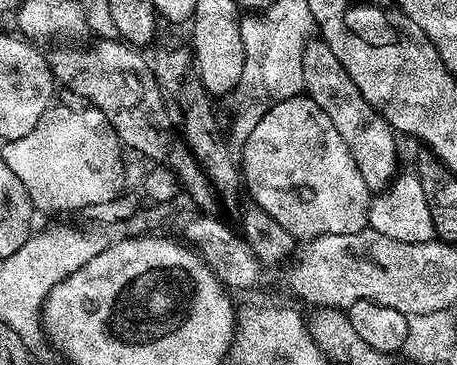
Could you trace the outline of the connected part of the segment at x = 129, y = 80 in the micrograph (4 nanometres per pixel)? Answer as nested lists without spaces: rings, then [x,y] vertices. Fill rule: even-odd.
[[[101,38],[96,41],[90,52],[80,52],[77,46],[57,46],[52,53],[48,53],[47,59],[49,69],[53,71],[53,79],[62,89],[75,91],[82,98],[86,99],[89,106],[99,109],[111,122],[111,126],[117,132],[117,137],[121,139],[122,145],[133,152],[138,152],[141,156],[153,160],[158,165],[172,170],[177,176],[178,185],[198,204],[200,211],[205,214],[212,213],[213,207],[218,207],[219,197],[213,190],[212,184],[209,183],[207,174],[199,166],[199,162],[190,154],[189,148],[181,137],[177,135],[171,118],[167,118],[167,106],[163,106],[163,94],[159,94],[159,82],[155,82],[155,74],[151,67],[150,61],[141,57],[142,53],[138,49],[122,42],[117,38]]]

